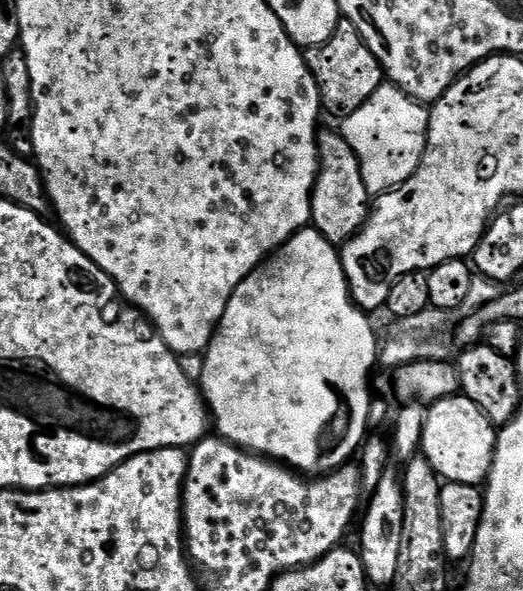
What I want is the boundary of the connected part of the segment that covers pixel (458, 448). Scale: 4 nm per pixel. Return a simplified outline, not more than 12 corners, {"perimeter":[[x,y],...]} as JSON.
{"perimeter":[[463,393],[430,404],[425,456],[451,485],[486,484],[492,416]]}

